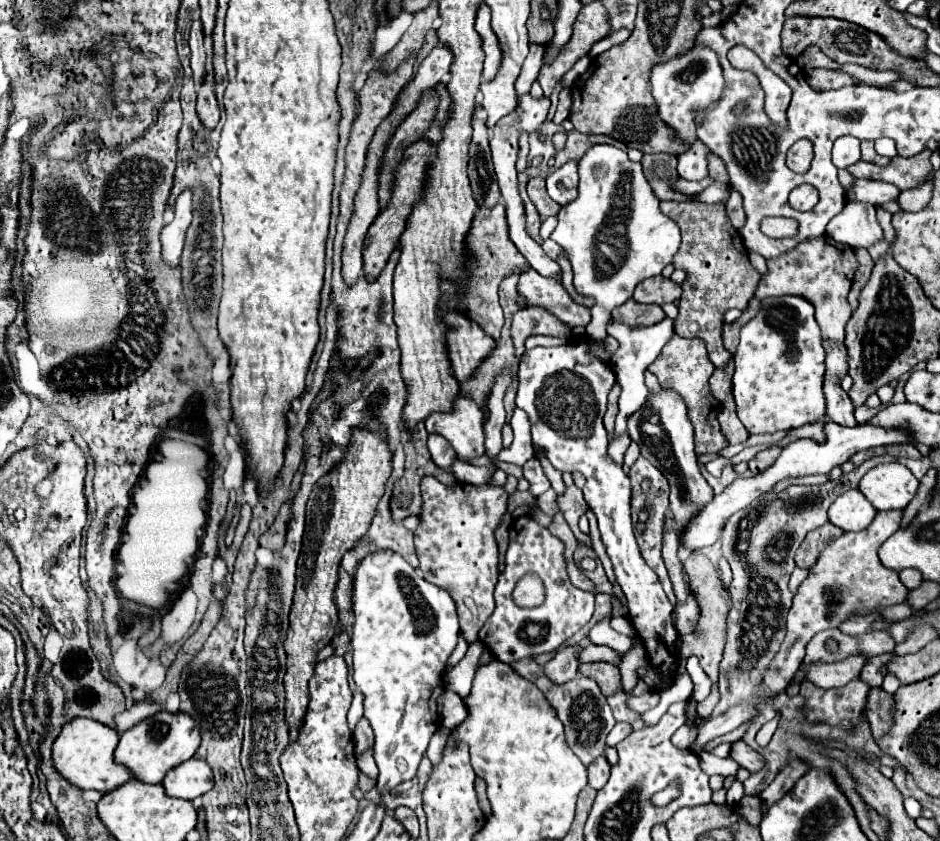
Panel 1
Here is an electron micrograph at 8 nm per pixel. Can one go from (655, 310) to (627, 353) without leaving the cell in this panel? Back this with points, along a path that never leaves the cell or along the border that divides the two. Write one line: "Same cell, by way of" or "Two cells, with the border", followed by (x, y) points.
Two cells, with the border (612, 318), (619, 323), (624, 323), (631, 327), (656, 325), (659, 321), (663, 321), (666, 318)

